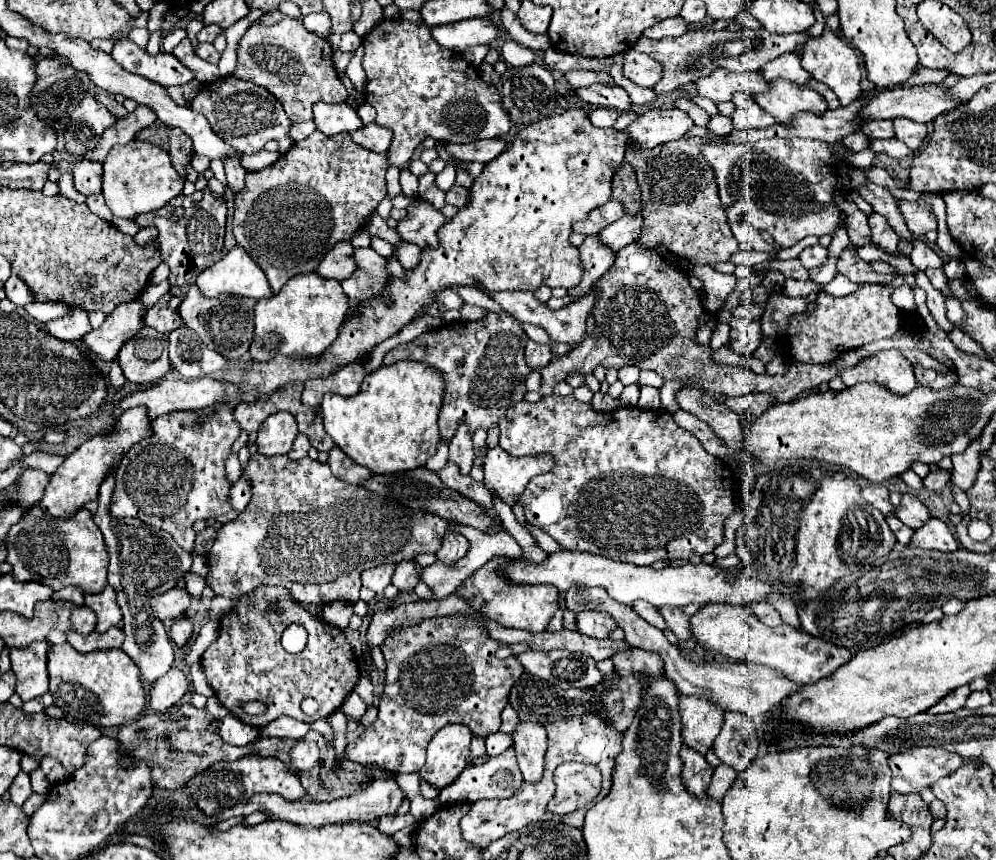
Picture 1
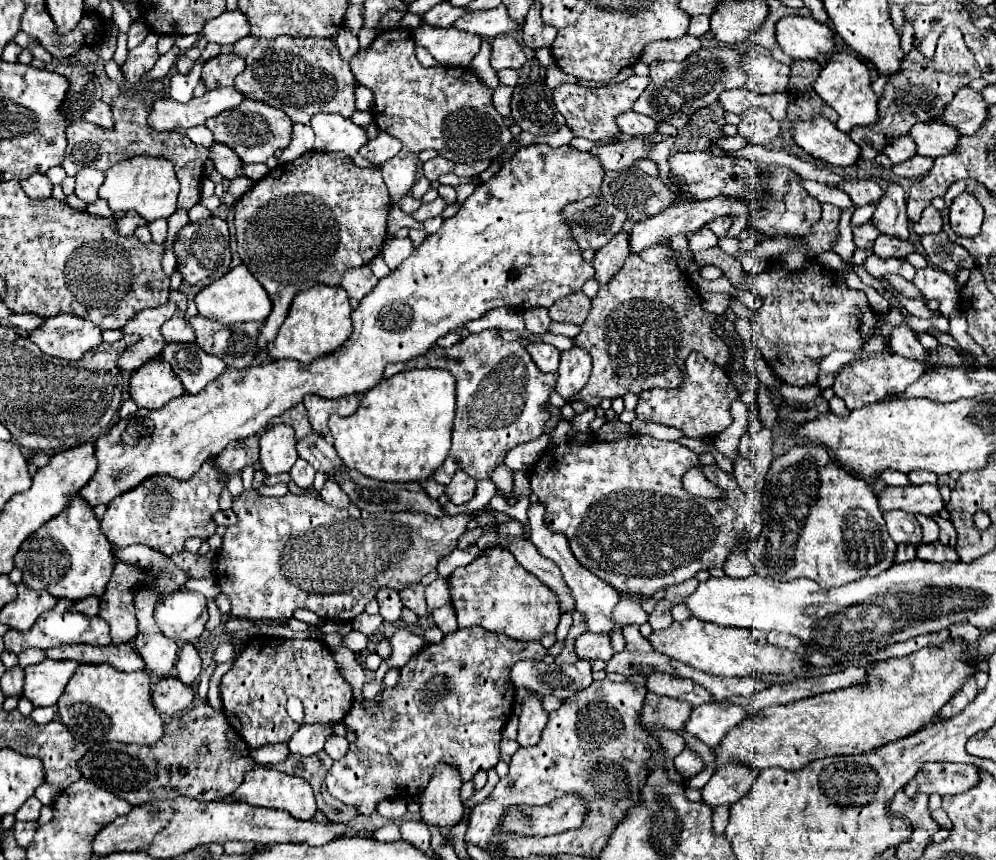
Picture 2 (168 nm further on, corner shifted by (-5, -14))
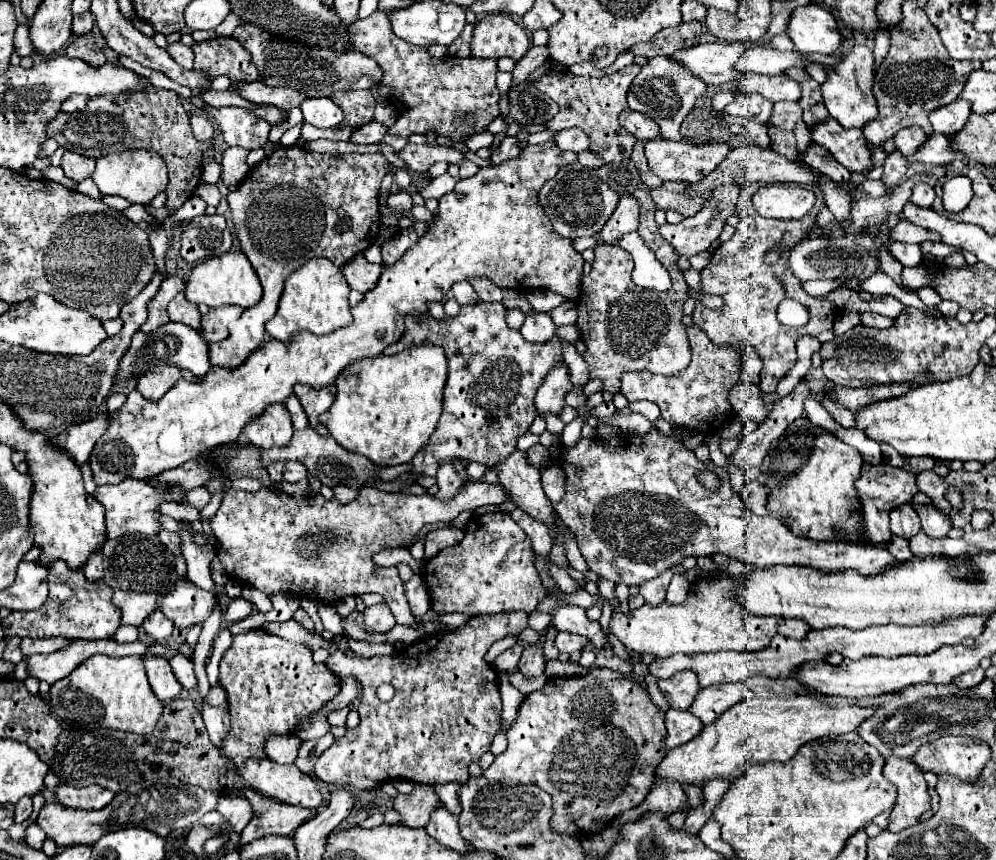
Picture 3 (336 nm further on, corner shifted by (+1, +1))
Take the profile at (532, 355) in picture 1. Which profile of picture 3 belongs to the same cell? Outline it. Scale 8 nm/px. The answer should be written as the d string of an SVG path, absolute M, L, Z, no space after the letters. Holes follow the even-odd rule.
M532 313L526 317L520 333L530 343L546 343L554 337L556 325L552 323L548 313Z

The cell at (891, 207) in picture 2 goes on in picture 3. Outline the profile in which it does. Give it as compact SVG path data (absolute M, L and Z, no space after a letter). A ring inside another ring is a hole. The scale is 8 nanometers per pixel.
M900 151L890 153L890 155L886 157L886 161L884 161L884 173L882 173L882 181L884 181L886 189L888 189L888 191L894 189L894 187L902 181L902 177L906 175L906 171L908 171L908 161L906 161L906 157L904 157Z

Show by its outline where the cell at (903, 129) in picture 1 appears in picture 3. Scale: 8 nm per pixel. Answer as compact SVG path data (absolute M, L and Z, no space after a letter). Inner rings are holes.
M956 99L950 105L934 109L934 113L930 113L930 125L932 125L934 133L950 137L950 135L958 133L966 125L970 113L972 113L970 101Z

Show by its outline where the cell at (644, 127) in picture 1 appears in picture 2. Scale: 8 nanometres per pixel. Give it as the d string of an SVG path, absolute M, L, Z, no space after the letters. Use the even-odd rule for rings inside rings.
M624 138L612 144L602 144L602 146L594 146L590 150L590 154L594 158L598 158L600 166L604 172L610 170L624 170L630 168L636 160L640 158L648 158L648 148L652 146L650 140L632 140L632 138Z

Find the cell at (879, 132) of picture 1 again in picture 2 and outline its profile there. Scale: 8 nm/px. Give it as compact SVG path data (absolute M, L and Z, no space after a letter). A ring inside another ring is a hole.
M900 136L892 144L888 144L888 148L884 148L884 154L894 164L900 164L900 162L916 156L916 142L912 140L912 136Z

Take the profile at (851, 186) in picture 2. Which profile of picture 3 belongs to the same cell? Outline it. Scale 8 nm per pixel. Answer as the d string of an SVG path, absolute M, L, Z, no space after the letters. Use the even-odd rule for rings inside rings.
M816 143L810 145L804 161L806 161L808 165L812 165L816 171L828 175L828 177L834 179L834 181L840 181L840 183L842 183L842 181L850 181L850 175L852 175L852 173L850 173L848 169L844 169L826 149L818 147Z

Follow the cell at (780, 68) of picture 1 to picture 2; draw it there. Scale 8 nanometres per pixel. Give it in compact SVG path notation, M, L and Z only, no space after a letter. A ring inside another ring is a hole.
M746 52L742 56L742 70L746 72L744 88L754 94L772 94L788 90L790 68L772 60L766 54Z

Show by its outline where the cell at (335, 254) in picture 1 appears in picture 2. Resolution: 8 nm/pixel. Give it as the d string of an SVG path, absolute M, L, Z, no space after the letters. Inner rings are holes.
M370 266L352 268L352 272L346 272L344 280L342 280L342 288L354 300L362 300L366 294L370 294L374 290L376 284L378 284L378 278L372 274Z

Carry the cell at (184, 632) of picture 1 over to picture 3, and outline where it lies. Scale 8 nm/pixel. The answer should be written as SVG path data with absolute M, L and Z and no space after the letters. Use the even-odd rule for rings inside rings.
M182 653L174 655L174 657L170 659L170 667L172 667L172 671L174 671L176 679L180 681L180 685L182 685L184 689L192 689L192 687L196 685L194 663L192 663L186 655L182 655Z

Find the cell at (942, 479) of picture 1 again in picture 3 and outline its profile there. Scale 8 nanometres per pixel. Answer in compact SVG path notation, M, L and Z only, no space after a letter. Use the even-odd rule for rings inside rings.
M864 465L862 467L862 475L856 483L856 489L860 493L862 499L862 513L864 513L864 535L868 539L868 545L876 547L876 545L886 545L890 543L890 525L888 525L888 513L892 507L898 507L902 503L910 503L912 497L918 493L918 485L916 485L916 475L906 471L906 469L898 469L892 465Z

